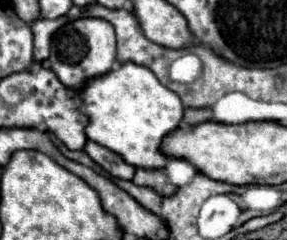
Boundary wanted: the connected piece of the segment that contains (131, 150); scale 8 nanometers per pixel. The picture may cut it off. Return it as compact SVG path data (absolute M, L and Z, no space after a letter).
M123 63L117 71L91 79L79 99L89 117L85 133L91 141L121 155L125 163L137 169L163 169L167 165L171 157L163 155L161 145L165 135L181 125L185 107L179 95L161 85L151 69Z

